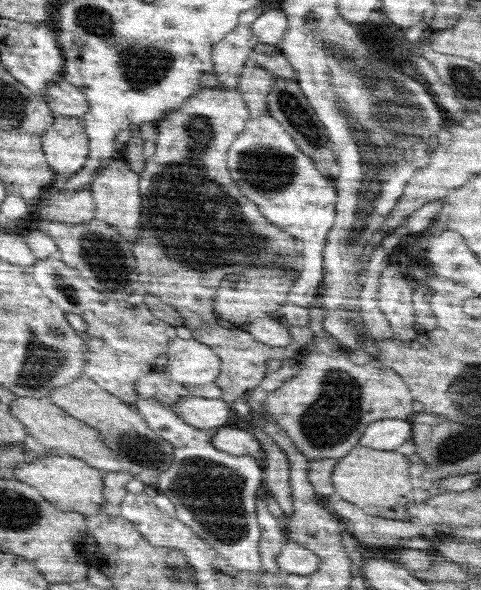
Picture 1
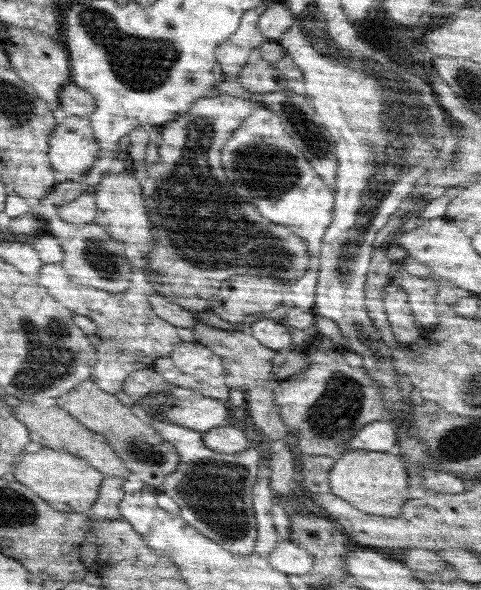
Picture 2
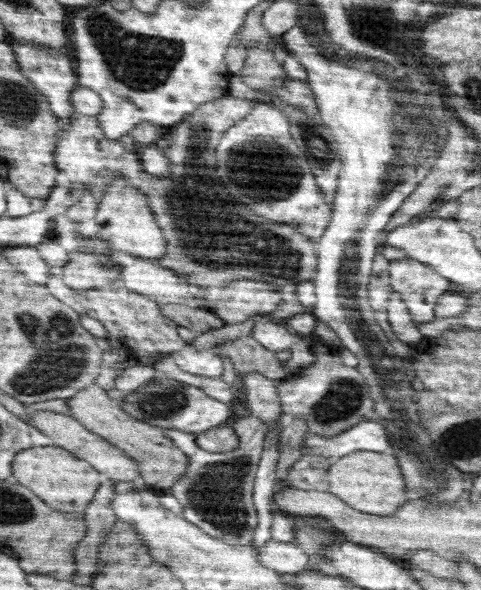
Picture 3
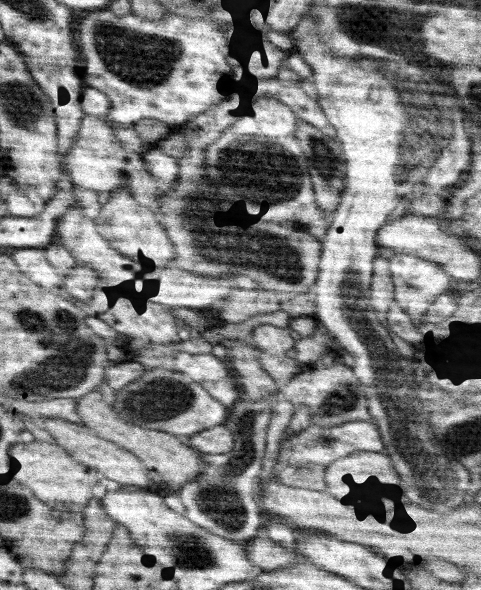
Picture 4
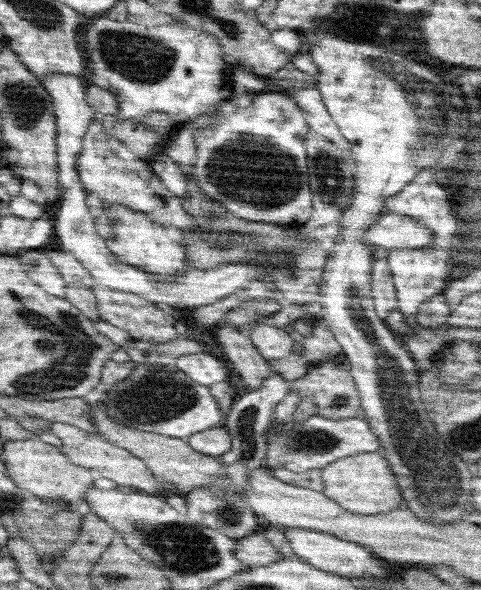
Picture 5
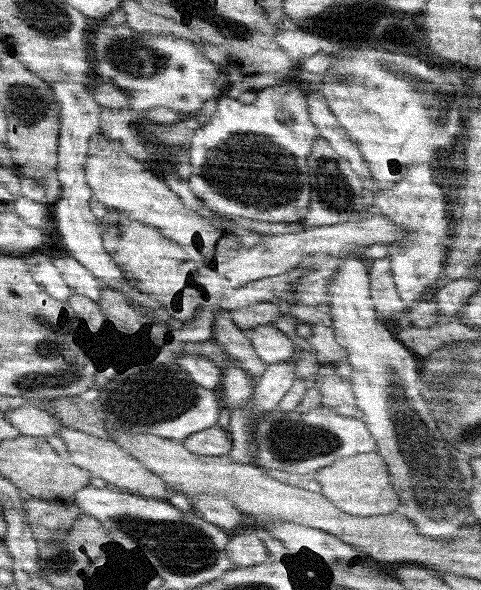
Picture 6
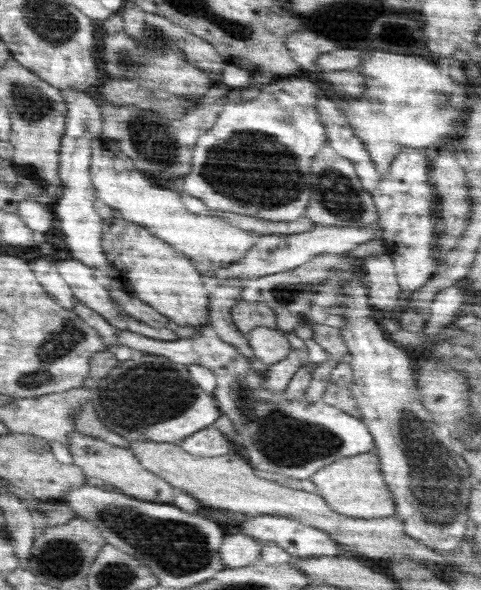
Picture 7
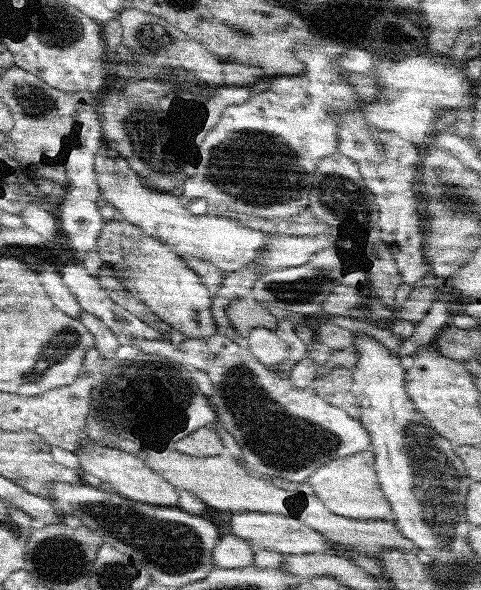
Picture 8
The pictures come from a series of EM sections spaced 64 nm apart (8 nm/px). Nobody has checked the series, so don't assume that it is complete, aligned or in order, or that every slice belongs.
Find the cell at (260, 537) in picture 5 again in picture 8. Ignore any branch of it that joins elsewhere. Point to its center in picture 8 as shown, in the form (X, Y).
(232, 552)

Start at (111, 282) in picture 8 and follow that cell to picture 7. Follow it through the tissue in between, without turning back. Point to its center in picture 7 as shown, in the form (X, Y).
(139, 310)

